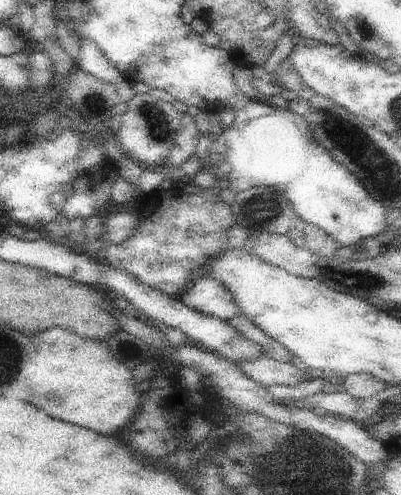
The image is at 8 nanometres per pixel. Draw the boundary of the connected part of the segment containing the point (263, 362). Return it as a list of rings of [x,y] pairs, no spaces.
[[[268,355],[253,361],[236,364],[246,376],[265,387],[278,384],[298,386],[305,380],[314,379],[310,378],[309,369],[305,369],[298,362],[283,363],[275,361]]]

